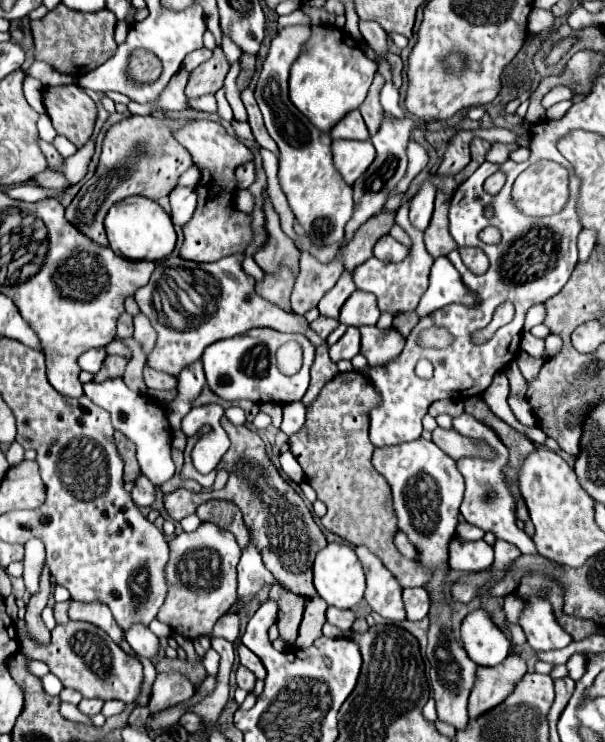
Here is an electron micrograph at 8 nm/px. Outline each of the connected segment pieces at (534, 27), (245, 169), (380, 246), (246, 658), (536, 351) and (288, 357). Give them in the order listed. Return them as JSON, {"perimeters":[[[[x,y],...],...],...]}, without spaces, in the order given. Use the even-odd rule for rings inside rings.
{"perimeters":[[[[536,9],[528,15],[528,29],[526,33],[536,33],[536,31],[546,31],[550,29],[554,23],[554,15],[550,11],[544,11],[544,9]]],[[[246,163],[236,169],[236,183],[240,191],[248,189],[254,183],[254,163]]],[[[390,235],[380,237],[374,247],[374,257],[382,259],[382,261],[402,261],[406,255],[408,255],[408,247],[398,243]]],[[[240,645],[240,647],[238,647],[238,657],[240,657],[240,665],[248,667],[248,669],[256,675],[256,679],[264,679],[264,677],[266,677],[266,669],[264,669],[262,661],[260,661],[248,647]]],[[[524,331],[520,347],[522,347],[522,351],[525,351],[529,355],[535,358],[542,358],[544,354],[544,339],[538,339],[530,331]]],[[[286,343],[278,351],[278,363],[282,369],[288,371],[298,371],[302,367],[302,351],[298,343]]]]}

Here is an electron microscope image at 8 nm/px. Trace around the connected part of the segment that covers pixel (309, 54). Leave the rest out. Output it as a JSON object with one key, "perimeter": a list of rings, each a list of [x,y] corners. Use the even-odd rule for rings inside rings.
{"perimeter":[[[314,27],[306,51],[294,61],[290,69],[290,101],[304,113],[320,131],[330,131],[346,113],[358,109],[372,85],[378,65],[366,59],[358,43],[340,29]]]}

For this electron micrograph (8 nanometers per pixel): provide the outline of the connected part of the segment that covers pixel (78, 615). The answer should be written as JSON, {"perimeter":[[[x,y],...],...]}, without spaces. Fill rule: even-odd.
{"perimeter":[[[72,599],[68,615],[70,615],[72,621],[86,621],[86,623],[92,623],[92,625],[100,627],[118,645],[124,641],[124,631],[120,629],[120,625],[116,623],[116,619],[112,617],[110,609],[104,603],[80,603],[80,601]]]}

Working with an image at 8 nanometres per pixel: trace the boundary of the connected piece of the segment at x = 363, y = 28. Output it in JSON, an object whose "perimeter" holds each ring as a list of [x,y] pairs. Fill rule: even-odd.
{"perimeter":[[[360,21],[360,33],[366,39],[366,43],[372,49],[376,49],[376,53],[380,57],[384,57],[388,53],[388,47],[386,47],[388,35],[386,35],[386,31],[378,23],[374,23],[374,21]]]}

